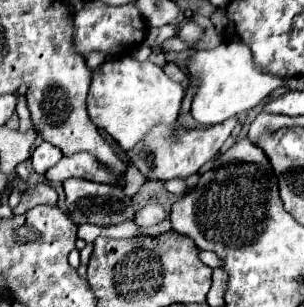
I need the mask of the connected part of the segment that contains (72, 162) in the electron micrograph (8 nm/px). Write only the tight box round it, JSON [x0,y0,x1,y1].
[45,153,125,187]

